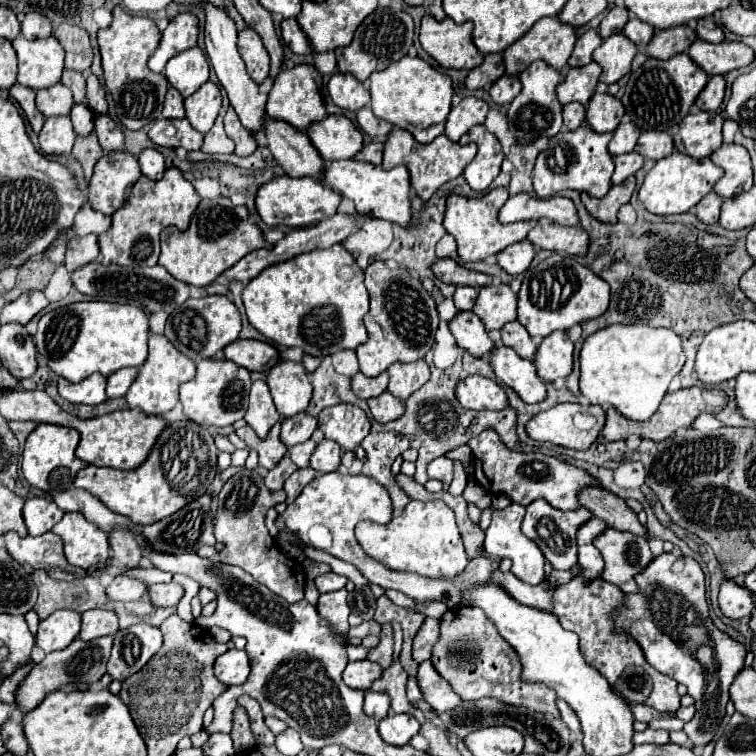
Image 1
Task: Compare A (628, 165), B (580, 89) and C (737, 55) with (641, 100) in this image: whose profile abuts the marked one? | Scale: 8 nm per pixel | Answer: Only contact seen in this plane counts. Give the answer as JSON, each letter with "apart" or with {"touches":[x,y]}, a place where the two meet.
{"A":"apart","B":"apart","C":{"touches":[697,64]}}

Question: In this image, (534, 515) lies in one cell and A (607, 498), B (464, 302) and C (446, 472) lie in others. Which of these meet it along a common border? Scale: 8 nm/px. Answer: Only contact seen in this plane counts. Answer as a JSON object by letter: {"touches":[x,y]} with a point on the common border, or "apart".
{"A":{"touches":[588,510]},"B":"apart","C":"apart"}

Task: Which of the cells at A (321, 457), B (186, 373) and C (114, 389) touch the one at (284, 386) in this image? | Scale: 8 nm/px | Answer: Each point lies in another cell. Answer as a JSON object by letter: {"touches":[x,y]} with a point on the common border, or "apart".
{"A":"apart","B":"apart","C":"apart"}

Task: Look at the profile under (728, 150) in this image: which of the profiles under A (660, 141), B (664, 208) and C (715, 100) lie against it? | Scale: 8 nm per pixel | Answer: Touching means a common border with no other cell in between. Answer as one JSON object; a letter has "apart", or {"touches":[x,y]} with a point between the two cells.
{"A":"apart","B":{"touches":[719,167]},"C":"apart"}

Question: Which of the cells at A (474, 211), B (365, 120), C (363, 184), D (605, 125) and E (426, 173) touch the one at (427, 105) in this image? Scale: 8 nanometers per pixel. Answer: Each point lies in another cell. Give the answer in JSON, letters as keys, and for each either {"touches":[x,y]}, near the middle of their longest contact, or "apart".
{"A":"apart","B":{"touches":[380,117]},"C":"apart","D":"apart","E":{"touches":[413,136]}}

